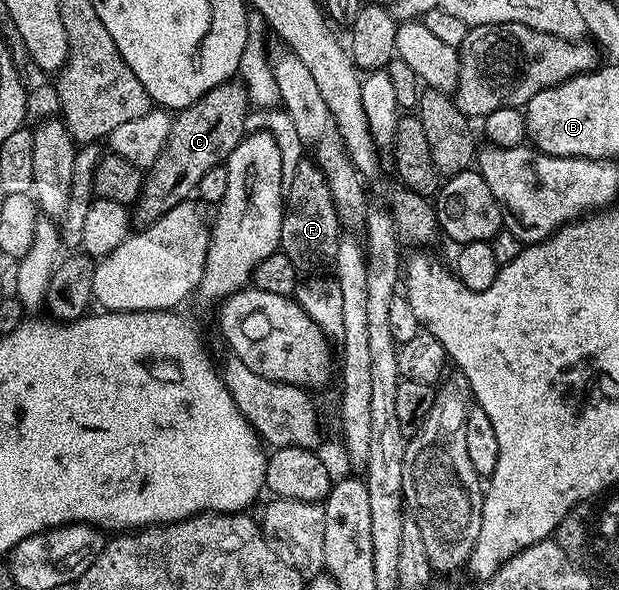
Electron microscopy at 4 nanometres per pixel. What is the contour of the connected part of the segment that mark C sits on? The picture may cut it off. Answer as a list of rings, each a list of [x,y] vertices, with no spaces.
[[[242,82],[219,84],[209,90],[195,104],[178,109],[171,121],[169,138],[157,154],[157,162],[146,169],[143,189],[133,205],[133,220],[139,228],[157,222],[173,206],[196,195],[201,177],[209,170],[220,167],[237,145],[242,142],[247,128],[247,88]]]

